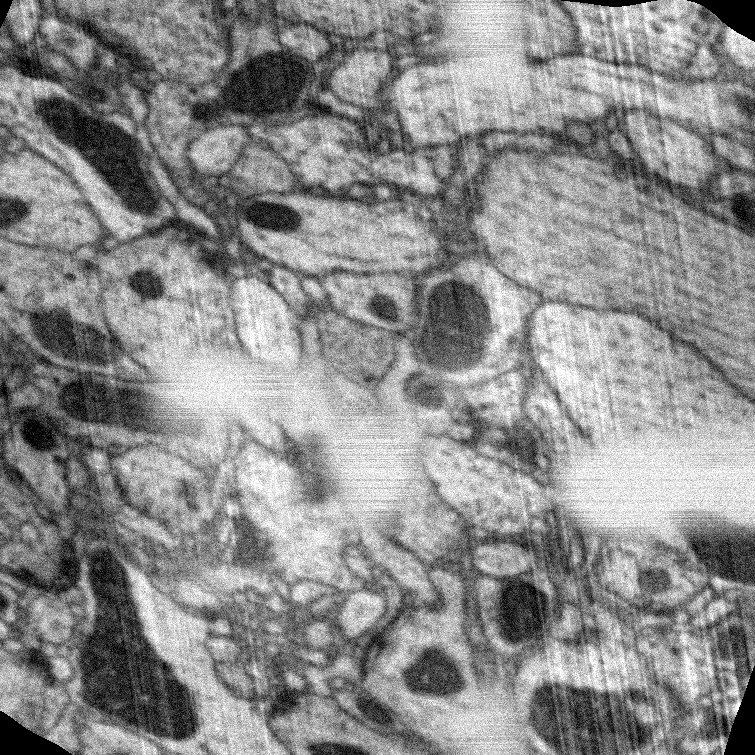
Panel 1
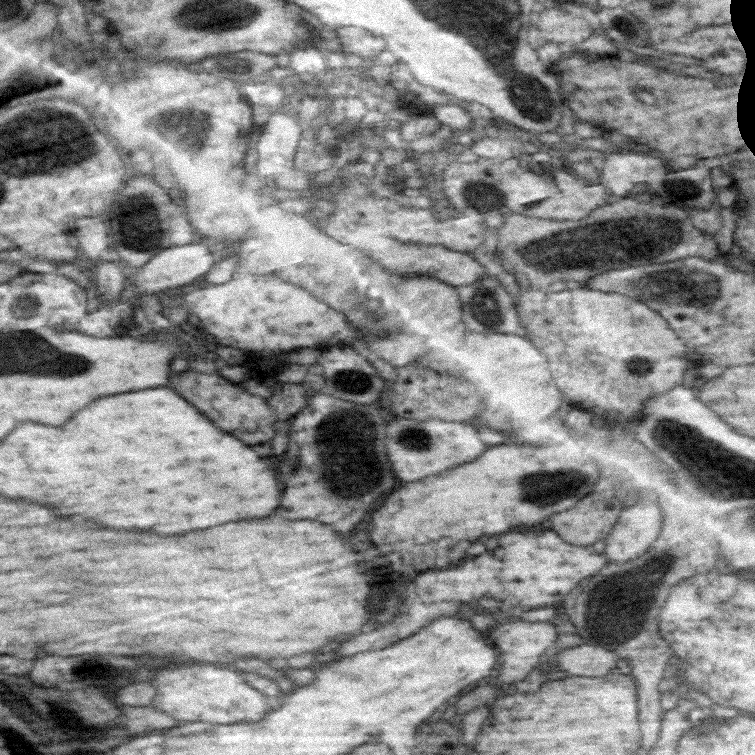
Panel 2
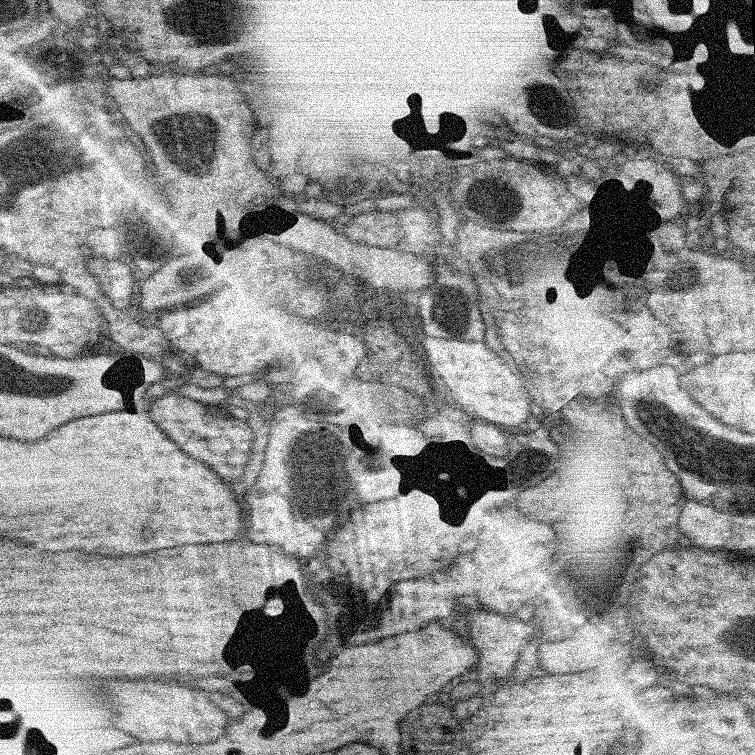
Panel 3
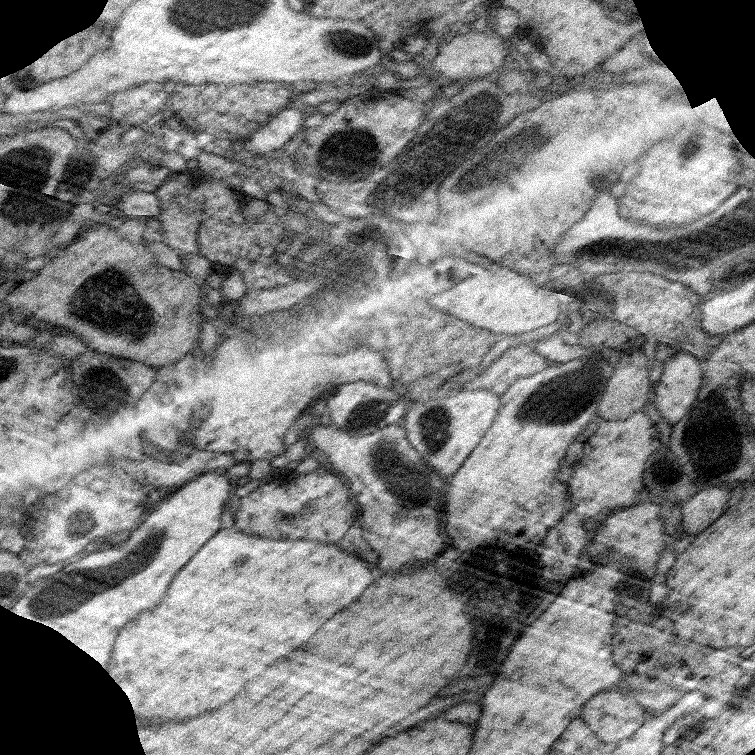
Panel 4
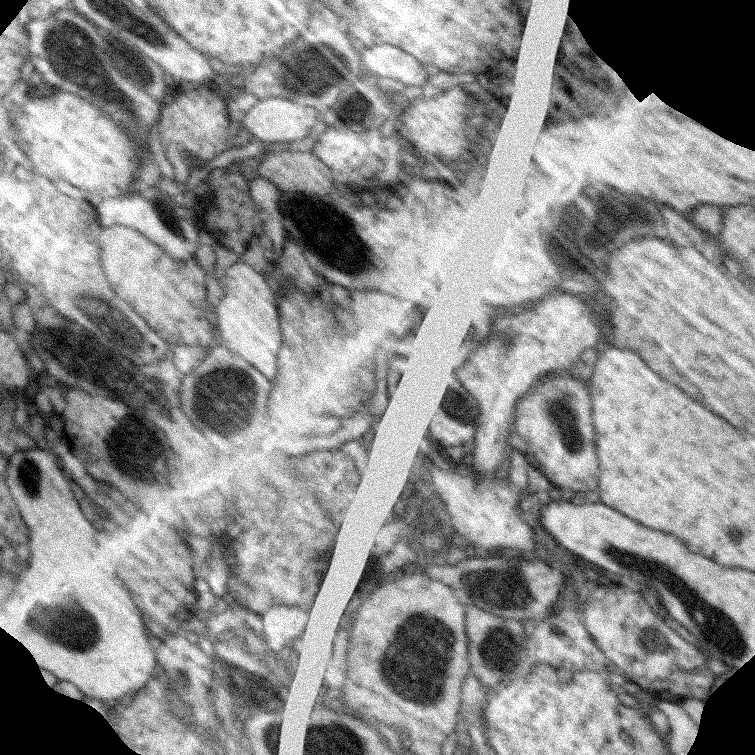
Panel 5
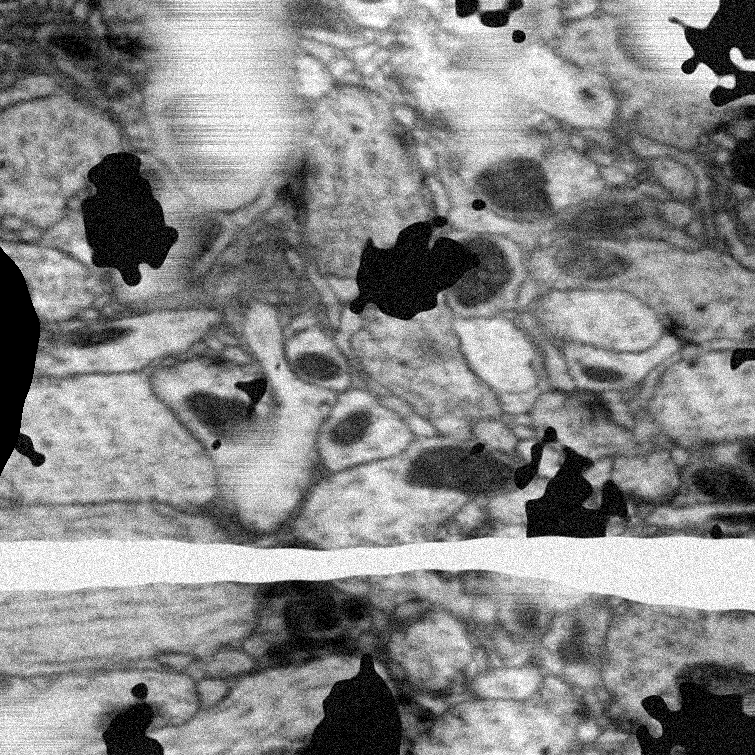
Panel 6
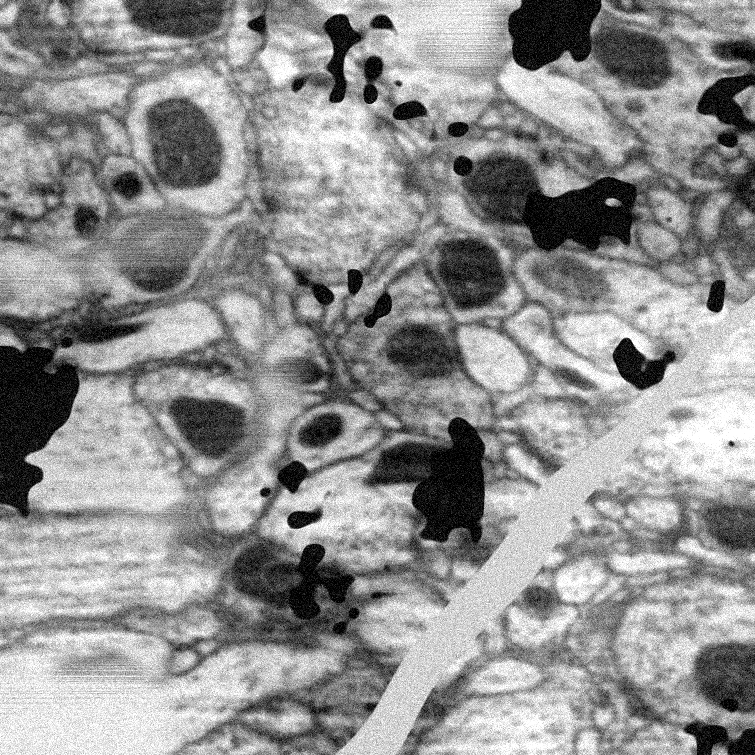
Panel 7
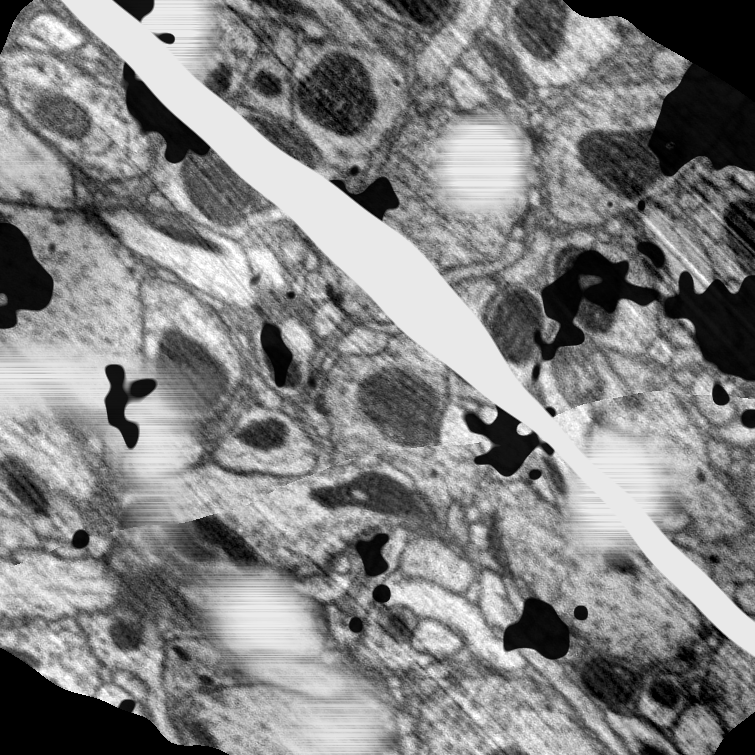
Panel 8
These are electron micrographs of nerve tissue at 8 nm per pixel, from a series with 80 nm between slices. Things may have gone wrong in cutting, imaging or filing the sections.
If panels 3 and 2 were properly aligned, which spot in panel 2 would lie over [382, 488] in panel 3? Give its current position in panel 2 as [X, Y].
[410, 467]

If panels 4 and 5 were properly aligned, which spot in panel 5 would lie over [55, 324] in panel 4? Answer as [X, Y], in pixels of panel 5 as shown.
[452, 712]

